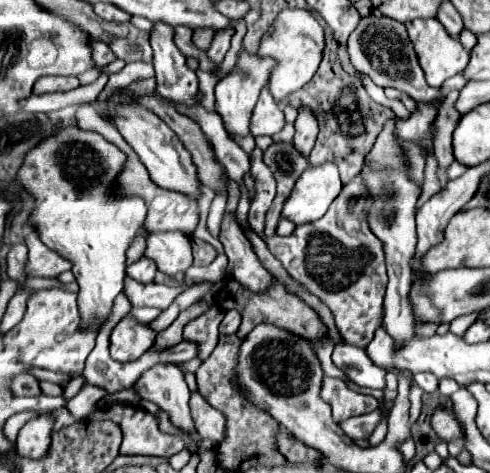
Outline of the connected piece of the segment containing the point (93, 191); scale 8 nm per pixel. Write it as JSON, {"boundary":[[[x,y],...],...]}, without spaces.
{"boundary":[[[69,126],[31,148],[17,174],[17,184],[35,198],[31,226],[39,230],[41,240],[51,250],[69,256],[73,262],[73,274],[79,284],[81,324],[91,326],[93,320],[99,320],[97,332],[107,322],[115,296],[123,290],[125,252],[147,216],[143,200],[117,200],[109,194],[125,158],[101,134]]]}

